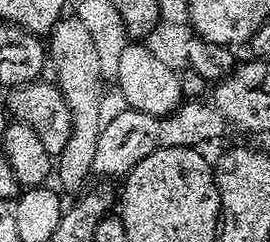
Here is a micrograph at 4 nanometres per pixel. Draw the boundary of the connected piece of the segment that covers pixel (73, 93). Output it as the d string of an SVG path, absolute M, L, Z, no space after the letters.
M62 18L57 21L53 31L47 36L47 56L51 68L57 71L55 83L61 89L65 104L73 115L71 138L67 138L67 146L55 158L55 176L61 179L59 188L62 193L80 193L88 176L94 175L93 163L97 139L103 127L101 116L101 92L97 89L97 79L103 76L99 57L95 52L95 42L87 26L78 18Z

